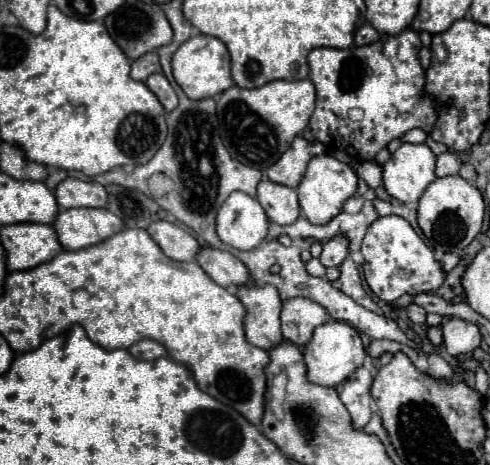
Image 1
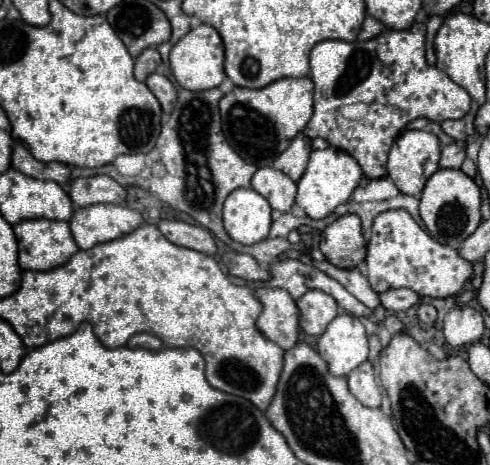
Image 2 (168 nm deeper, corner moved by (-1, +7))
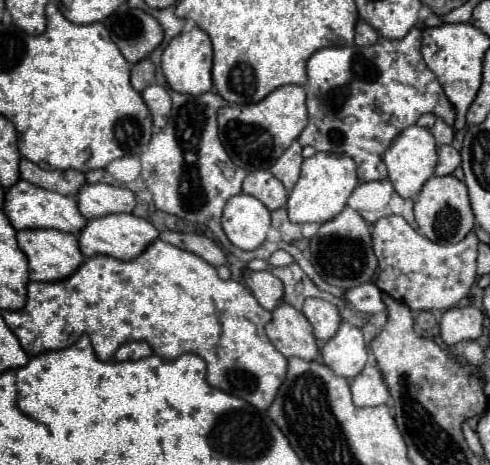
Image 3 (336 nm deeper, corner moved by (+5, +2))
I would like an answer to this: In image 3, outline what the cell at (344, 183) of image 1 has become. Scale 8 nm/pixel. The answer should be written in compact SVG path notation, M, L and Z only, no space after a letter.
M316 152L314 156L310 156L302 162L300 180L294 186L294 190L290 192L288 206L286 206L288 218L298 224L328 222L344 210L346 200L356 186L358 186L358 174L356 174L356 164L350 156Z

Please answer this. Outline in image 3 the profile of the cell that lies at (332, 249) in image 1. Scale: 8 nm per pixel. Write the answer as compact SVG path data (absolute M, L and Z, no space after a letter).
M346 206L336 218L330 222L324 222L318 230L318 234L310 240L310 252L312 252L312 266L316 272L332 286L338 288L354 288L364 282L368 282L376 270L376 256L372 252L372 240L370 240L370 226L362 220L362 216Z

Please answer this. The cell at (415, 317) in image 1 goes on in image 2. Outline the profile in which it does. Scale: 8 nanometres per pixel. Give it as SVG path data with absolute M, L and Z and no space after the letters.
M420 303L418 305L418 319L424 325L434 325L434 321L436 321L436 307L430 305L430 303Z

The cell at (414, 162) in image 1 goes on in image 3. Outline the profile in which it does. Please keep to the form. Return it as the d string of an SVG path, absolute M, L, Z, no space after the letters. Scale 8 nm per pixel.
M420 126L406 128L398 138L394 138L390 148L386 150L384 162L388 168L388 180L392 182L394 190L402 198L416 196L420 188L424 186L424 182L434 174L434 166L436 166L436 144L430 130L420 128Z

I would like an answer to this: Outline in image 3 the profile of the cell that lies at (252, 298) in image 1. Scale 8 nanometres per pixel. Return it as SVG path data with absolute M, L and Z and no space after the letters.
M284 302L272 310L272 320L266 324L266 336L286 358L298 356L302 360L314 360L318 356L310 322L300 310Z

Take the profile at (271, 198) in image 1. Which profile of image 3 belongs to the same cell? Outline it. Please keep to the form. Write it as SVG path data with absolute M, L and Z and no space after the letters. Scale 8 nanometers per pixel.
M254 170L254 172L250 172L244 178L242 192L258 198L268 210L284 208L286 200L288 200L288 190L268 170Z

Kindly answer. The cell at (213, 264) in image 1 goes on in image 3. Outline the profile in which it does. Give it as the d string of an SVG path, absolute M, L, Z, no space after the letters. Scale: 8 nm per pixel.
M244 270L242 274L242 282L252 290L254 298L266 308L272 310L274 306L280 304L282 300L282 282L270 274L268 270L262 272L254 272L254 270Z

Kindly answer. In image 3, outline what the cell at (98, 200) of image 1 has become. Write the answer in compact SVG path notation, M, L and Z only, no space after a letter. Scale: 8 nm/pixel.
M84 184L78 192L78 210L86 220L92 216L116 214L116 212L132 212L136 206L134 194L122 186L110 184Z

